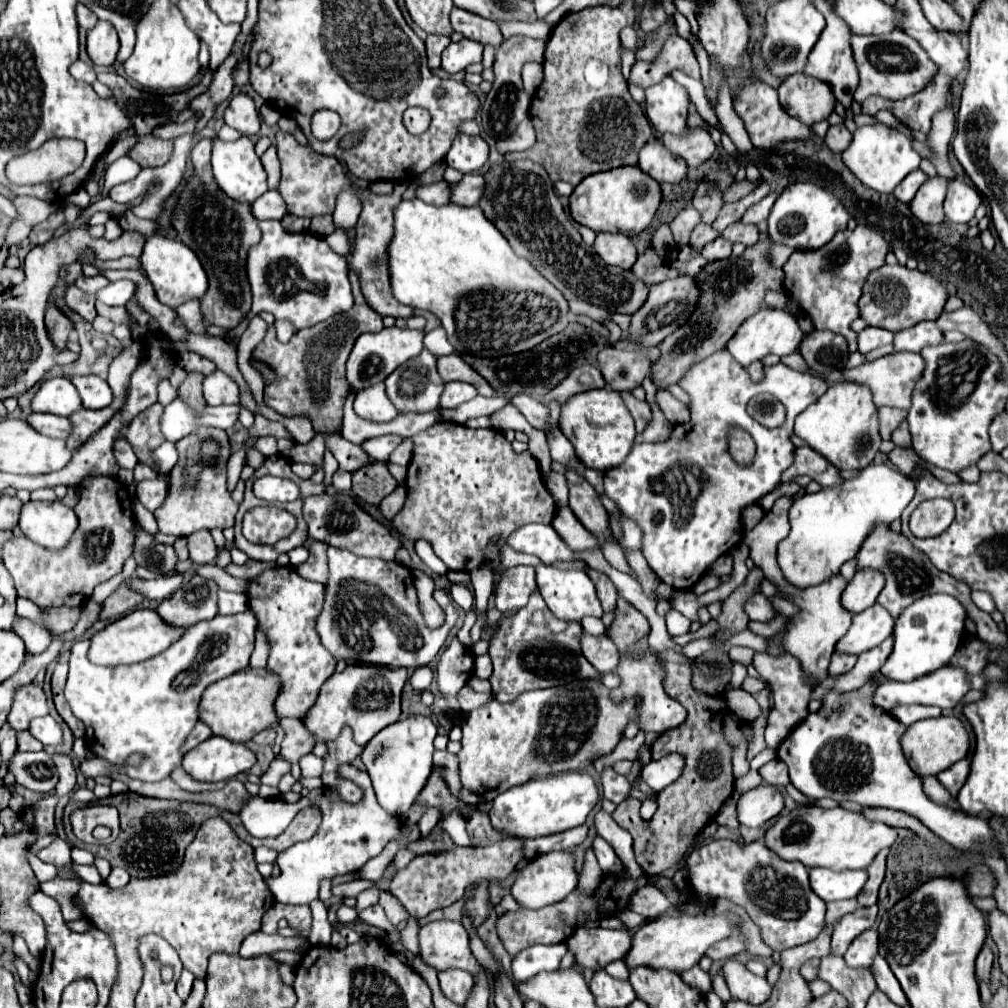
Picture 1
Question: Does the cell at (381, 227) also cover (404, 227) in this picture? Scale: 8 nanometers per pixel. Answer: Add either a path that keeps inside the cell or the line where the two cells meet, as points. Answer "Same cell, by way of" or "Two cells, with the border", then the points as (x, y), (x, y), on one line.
Two cells, with the border (402, 200), (397, 209), (393, 210), (393, 239), (392, 242), (389, 242), (388, 247), (389, 280), (391, 281), (393, 296), (402, 305), (413, 307)

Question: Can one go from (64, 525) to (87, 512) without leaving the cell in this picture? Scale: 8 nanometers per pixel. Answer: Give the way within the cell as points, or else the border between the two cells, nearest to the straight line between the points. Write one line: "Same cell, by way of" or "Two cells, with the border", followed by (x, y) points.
Two cells, with the border (27, 538), (41, 545), (41, 548), (51, 550), (63, 549), (68, 544), (68, 541), (71, 541), (72, 535), (79, 525), (78, 516), (73, 509)

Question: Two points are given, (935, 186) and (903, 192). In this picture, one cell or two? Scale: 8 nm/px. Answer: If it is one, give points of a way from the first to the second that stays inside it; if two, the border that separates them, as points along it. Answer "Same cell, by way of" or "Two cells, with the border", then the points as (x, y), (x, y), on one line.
Two cells, with the border (909, 204), (910, 201), (912, 201), (912, 199), (916, 196), (918, 189), (920, 189), (920, 187), (929, 178)

